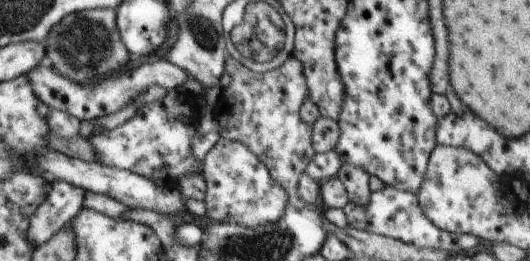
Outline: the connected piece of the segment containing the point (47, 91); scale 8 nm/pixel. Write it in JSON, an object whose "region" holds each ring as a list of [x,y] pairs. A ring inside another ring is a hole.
{"region":[[[155,59],[153,63],[147,61],[147,63],[141,64],[136,69],[127,68],[125,71],[117,72],[115,75],[107,77],[105,81],[91,81],[86,86],[82,86],[77,82],[71,82],[69,78],[57,73],[46,61],[28,71],[26,76],[33,88],[34,94],[47,107],[67,112],[81,121],[103,117],[123,109],[151,84],[172,90],[183,88],[187,81],[191,79],[188,77],[188,73],[183,71],[178,65],[163,59]]]}

